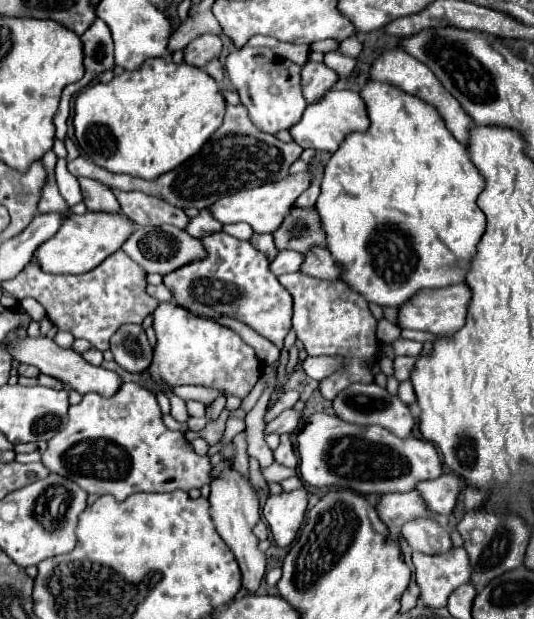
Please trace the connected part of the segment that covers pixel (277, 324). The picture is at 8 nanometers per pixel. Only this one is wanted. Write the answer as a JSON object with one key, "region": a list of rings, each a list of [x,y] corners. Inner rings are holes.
{"region":[[[226,232],[200,238],[206,258],[180,266],[164,276],[164,286],[172,292],[176,304],[206,318],[236,318],[256,330],[260,336],[282,348],[292,328],[292,296],[270,272],[270,264],[250,242],[238,240]]]}

